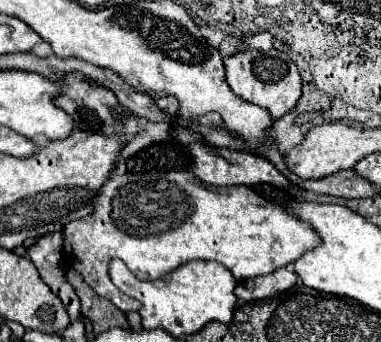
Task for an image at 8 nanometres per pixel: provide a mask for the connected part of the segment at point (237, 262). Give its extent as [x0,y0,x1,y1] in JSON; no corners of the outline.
[63,141,319,311]

